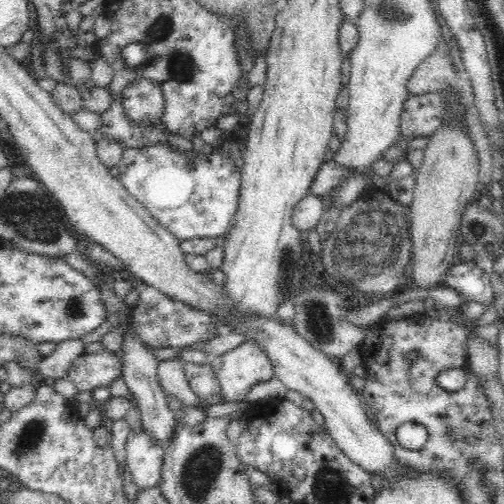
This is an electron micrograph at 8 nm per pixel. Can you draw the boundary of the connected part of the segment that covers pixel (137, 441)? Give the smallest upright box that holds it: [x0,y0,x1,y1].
[125,426,162,488]

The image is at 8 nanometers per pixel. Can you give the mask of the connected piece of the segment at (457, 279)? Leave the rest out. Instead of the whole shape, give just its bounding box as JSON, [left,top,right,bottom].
[444,260,494,307]

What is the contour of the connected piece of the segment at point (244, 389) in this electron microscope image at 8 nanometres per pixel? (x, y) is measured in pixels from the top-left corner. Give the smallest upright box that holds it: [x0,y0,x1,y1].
[210,340,275,402]

